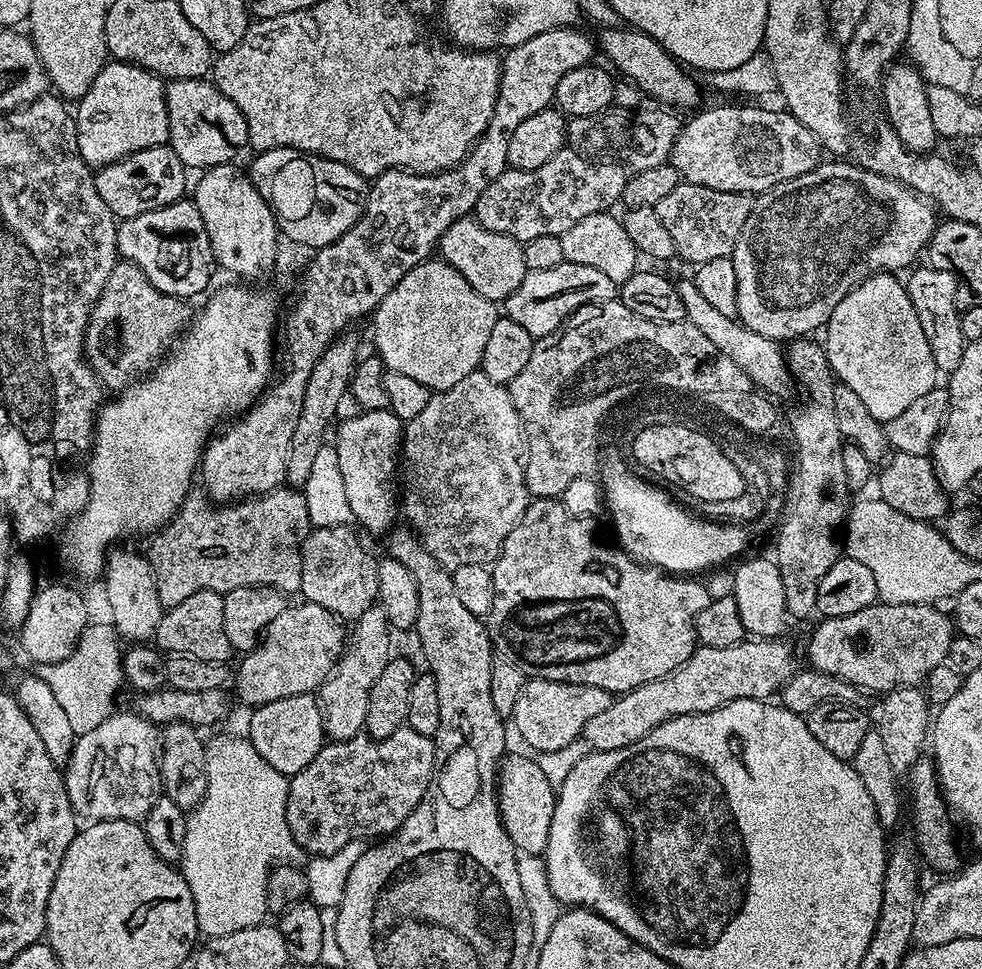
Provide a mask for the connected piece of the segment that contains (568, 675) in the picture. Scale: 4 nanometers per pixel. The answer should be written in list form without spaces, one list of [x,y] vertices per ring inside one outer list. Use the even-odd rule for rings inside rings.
[[[536,498],[528,505],[522,518],[510,530],[499,556],[491,565],[494,578],[494,606],[486,617],[486,627],[492,637],[495,651],[514,662],[524,672],[525,677],[554,682],[574,682],[586,686],[598,686],[613,694],[623,694],[642,686],[646,682],[660,680],[673,672],[682,662],[691,658],[698,647],[696,639],[696,616],[708,605],[709,599],[703,583],[696,578],[681,578],[676,574],[665,574],[655,566],[645,566],[631,558],[619,547],[607,548],[596,537],[589,521],[572,516],[556,498]]]

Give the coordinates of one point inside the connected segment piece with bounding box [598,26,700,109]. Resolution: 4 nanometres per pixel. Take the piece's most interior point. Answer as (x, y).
(642, 60)

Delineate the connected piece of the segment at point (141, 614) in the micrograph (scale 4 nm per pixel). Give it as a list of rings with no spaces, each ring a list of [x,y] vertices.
[[[124,546],[113,547],[107,553],[106,567],[102,572],[104,588],[108,591],[108,612],[112,615],[110,623],[116,629],[117,637],[128,639],[128,642],[148,642],[155,637],[156,627],[166,609],[158,602],[152,567],[147,559],[141,553],[139,556],[120,547]]]

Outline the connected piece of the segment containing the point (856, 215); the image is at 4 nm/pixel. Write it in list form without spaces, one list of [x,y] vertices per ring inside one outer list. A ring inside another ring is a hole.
[[[821,162],[814,170],[802,174],[798,178],[790,178],[786,182],[778,182],[770,190],[759,193],[753,199],[750,218],[746,218],[746,226],[742,226],[742,234],[732,251],[734,262],[734,275],[738,278],[738,310],[736,316],[740,323],[758,334],[777,342],[791,342],[797,338],[807,337],[812,331],[823,329],[828,323],[830,314],[834,314],[834,306],[850,294],[850,290],[856,287],[861,280],[868,276],[874,276],[877,272],[899,273],[899,268],[907,269],[917,263],[916,255],[927,249],[928,241],[932,239],[932,231],[936,229],[938,213],[923,196],[918,195],[914,190],[904,187],[897,180],[891,180],[888,176],[872,171],[871,167],[859,168],[856,164],[827,164]],[[860,192],[888,192],[888,216],[860,216]]]

